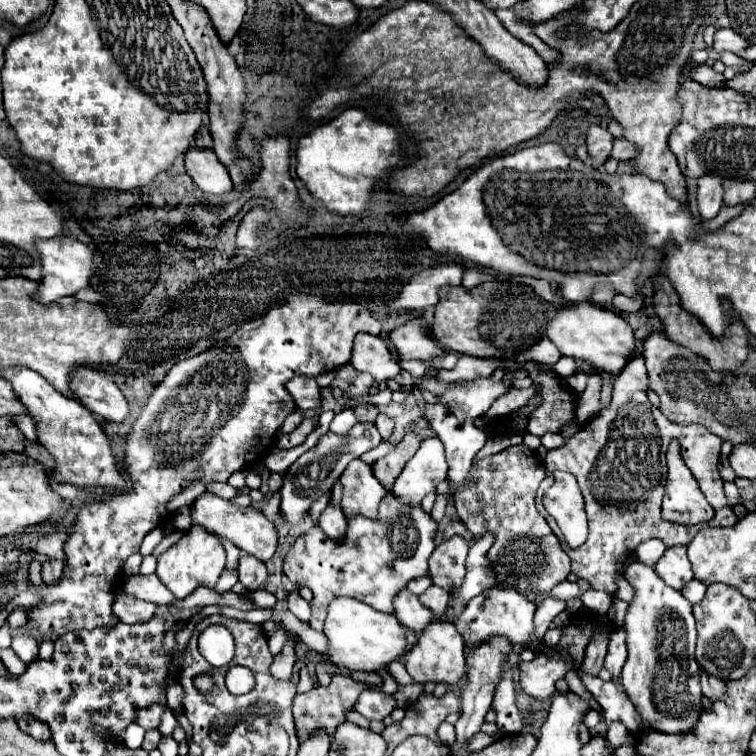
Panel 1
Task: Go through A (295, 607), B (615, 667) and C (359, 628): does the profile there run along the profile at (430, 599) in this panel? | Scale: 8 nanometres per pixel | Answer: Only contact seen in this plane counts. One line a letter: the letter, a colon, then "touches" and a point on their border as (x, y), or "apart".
A: apart
B: apart
C: apart

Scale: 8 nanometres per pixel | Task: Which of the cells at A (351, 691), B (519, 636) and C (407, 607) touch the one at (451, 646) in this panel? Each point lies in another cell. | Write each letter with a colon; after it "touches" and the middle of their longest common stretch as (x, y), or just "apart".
A: apart
B: touches (460, 634)
C: touches (427, 625)

